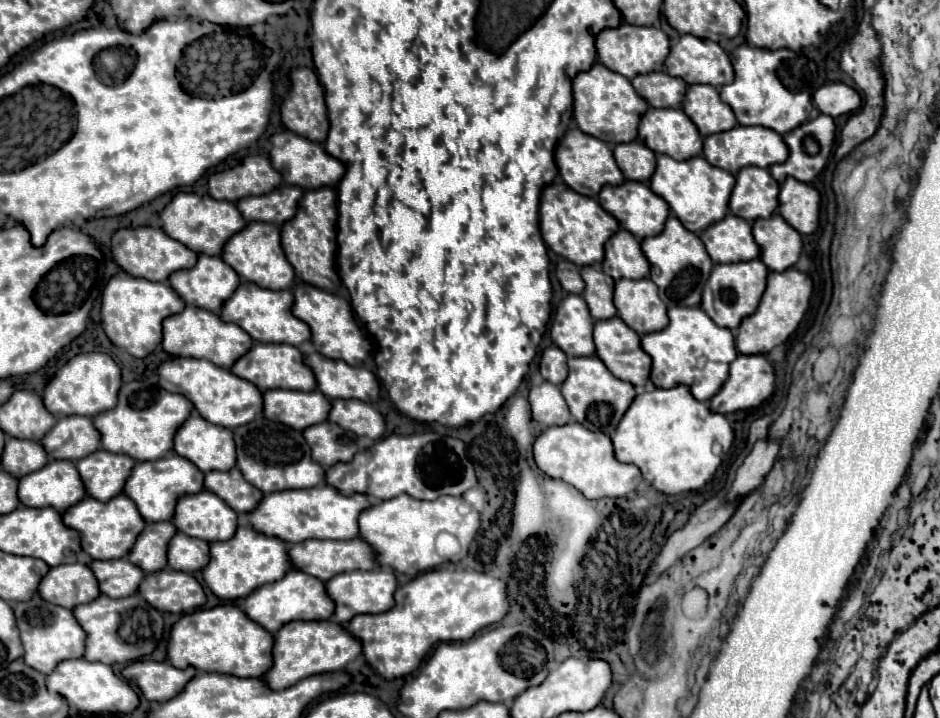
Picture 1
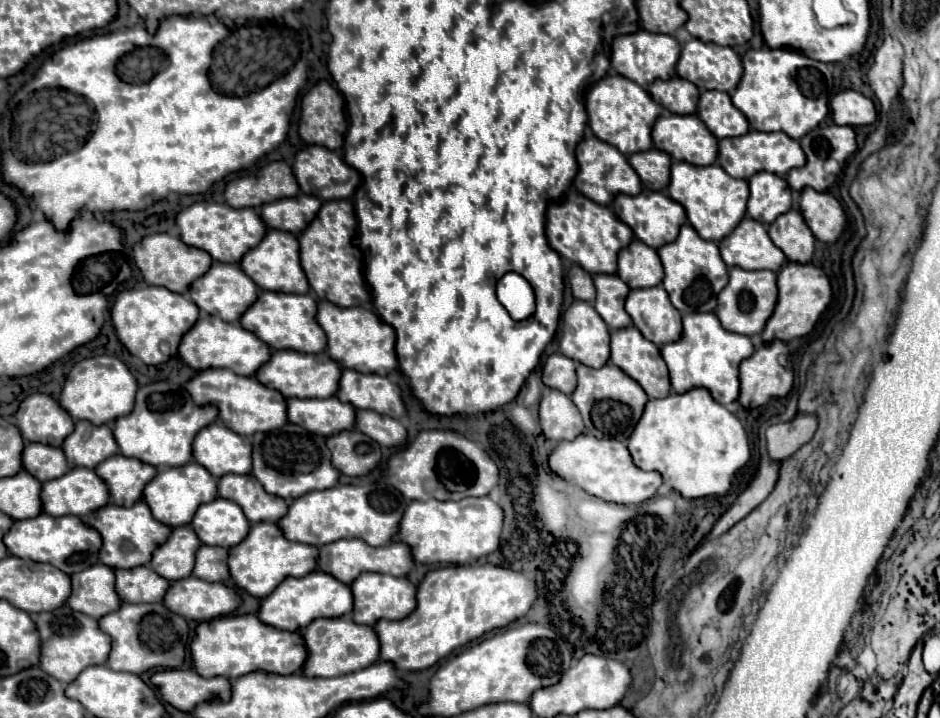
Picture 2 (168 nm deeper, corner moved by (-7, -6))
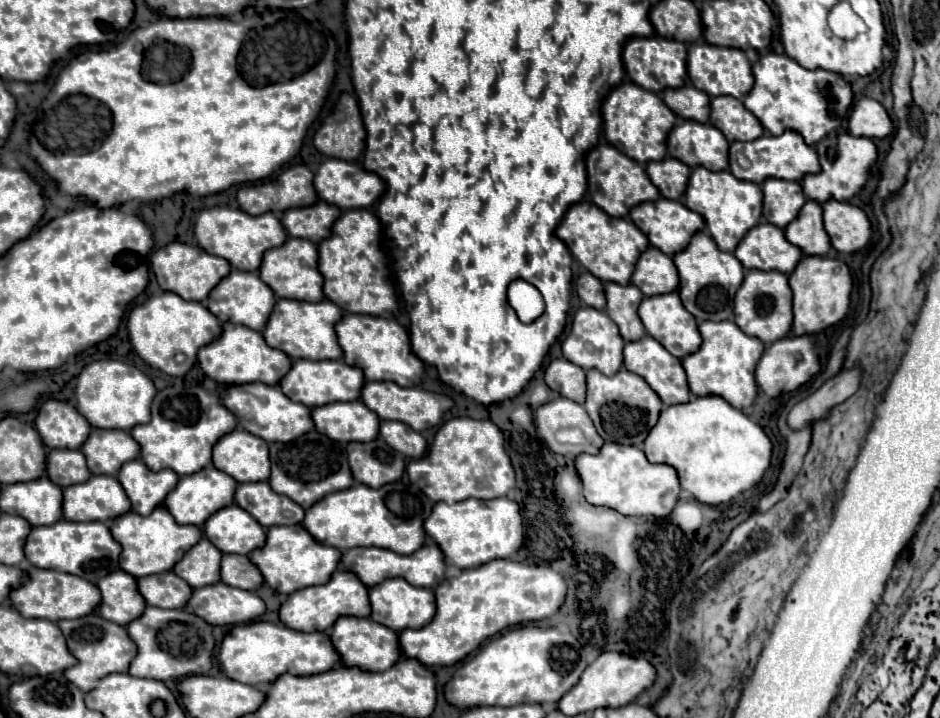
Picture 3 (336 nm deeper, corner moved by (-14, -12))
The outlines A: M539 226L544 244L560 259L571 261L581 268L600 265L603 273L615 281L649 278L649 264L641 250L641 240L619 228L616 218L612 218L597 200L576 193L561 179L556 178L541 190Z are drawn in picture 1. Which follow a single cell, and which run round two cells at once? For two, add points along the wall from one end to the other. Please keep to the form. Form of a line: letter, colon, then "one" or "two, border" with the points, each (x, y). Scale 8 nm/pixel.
A: two, border (619, 228), (603, 244), (604, 253), (600, 264)

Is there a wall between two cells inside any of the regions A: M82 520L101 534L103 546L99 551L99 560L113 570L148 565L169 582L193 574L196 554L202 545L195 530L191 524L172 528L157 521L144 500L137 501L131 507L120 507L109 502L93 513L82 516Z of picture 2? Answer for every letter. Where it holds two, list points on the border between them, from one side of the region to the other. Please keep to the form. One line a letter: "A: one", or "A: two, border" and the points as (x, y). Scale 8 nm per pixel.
A: two, border (172, 528), (167, 538), (152, 553), (148, 564)

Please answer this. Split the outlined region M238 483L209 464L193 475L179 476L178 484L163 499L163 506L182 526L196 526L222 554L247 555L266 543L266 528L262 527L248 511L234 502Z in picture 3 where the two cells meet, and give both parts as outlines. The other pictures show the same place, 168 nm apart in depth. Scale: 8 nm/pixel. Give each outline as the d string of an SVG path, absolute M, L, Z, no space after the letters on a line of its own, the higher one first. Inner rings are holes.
M209 464L193 475L179 476L178 484L163 499L163 506L174 517L175 523L202 529L210 515L234 502L237 485L230 475L218 470L214 464Z
M236 502L215 511L204 522L202 533L211 541L222 554L247 555L266 543L266 528L262 527L248 511L244 511Z

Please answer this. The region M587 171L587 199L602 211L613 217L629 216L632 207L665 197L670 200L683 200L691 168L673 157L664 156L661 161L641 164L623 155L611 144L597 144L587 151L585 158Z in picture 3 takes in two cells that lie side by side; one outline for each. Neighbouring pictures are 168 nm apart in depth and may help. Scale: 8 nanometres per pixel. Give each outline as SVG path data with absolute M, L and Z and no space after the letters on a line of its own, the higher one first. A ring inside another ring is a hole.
M609 143L597 144L593 149L588 150L585 165L587 171L586 197L610 216L627 218L632 207L661 197L658 188L648 178L645 166L623 155Z
M664 156L661 161L645 164L646 174L658 188L661 197L670 200L683 200L691 168L673 157Z

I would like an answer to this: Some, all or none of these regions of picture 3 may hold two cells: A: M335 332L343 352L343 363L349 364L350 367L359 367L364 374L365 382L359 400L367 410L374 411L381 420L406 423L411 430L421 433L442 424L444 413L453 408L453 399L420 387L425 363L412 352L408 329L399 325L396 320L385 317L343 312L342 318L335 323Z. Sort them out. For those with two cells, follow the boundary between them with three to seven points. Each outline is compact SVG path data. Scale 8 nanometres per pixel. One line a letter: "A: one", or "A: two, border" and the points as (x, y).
A: two, border (365, 381), (370, 379), (391, 379), (402, 386), (416, 385), (419, 387)

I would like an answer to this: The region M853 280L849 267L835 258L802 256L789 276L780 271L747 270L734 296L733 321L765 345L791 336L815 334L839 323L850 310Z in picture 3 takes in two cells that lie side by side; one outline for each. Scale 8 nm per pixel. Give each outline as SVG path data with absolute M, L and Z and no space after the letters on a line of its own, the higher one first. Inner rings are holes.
M802 256L789 275L789 287L793 294L791 336L814 337L820 331L839 323L850 310L853 280L849 267L839 259Z
M747 270L744 280L734 296L733 321L743 333L756 337L765 345L787 337L793 322L793 294L789 287L789 276L780 271Z

